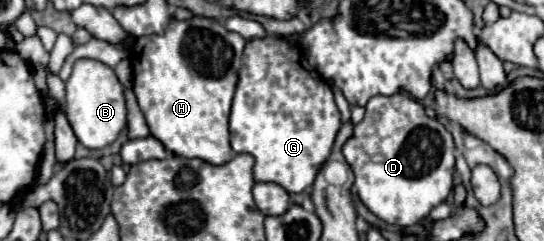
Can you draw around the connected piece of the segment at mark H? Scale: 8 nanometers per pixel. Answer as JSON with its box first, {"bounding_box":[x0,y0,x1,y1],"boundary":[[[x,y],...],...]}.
{"bounding_box":[132,17,246,165],"boundary":[[[192,17],[186,21],[172,19],[164,35],[138,37],[132,45],[132,71],[134,71],[134,93],[138,105],[146,117],[150,133],[164,143],[166,149],[180,157],[198,157],[212,165],[222,165],[234,155],[228,137],[228,115],[232,95],[238,81],[240,57],[246,41],[242,35],[228,31],[222,23],[206,17]]]}

